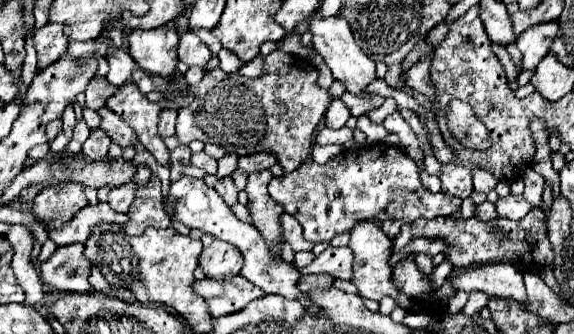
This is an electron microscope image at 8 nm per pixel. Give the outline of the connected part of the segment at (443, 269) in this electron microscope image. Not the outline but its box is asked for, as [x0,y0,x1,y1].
[431,262,453,292]

